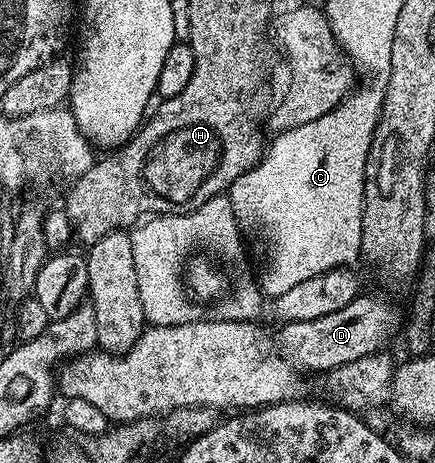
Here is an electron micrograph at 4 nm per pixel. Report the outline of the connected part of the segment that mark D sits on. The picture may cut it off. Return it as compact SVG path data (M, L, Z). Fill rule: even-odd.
M360 293L356 299L349 301L345 309L337 313L329 313L325 317L316 317L313 321L293 321L284 323L278 328L277 351L292 367L302 369L308 367L311 371L326 373L335 367L349 365L349 361L357 361L357 357L373 355L384 350L383 347L391 339L391 334L398 332L401 327L401 315L399 311L383 295L367 295Z

